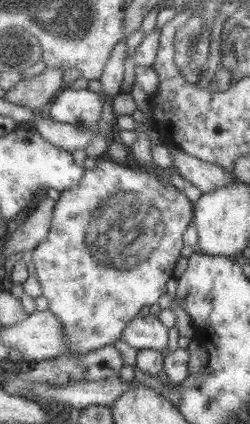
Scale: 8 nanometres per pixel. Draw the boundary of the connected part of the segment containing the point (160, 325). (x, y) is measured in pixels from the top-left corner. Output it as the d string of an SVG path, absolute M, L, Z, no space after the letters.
M145 311L128 324L122 340L138 351L143 349L162 351L168 347L170 339L168 328L158 317Z

